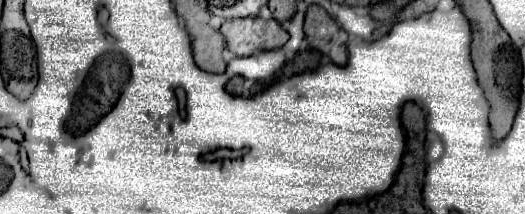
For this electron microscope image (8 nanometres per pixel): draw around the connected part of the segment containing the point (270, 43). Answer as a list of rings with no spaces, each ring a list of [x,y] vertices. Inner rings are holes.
[[[249,18],[249,20],[229,20],[221,26],[221,34],[227,38],[227,50],[237,56],[251,56],[261,50],[281,48],[289,34],[279,22]]]

